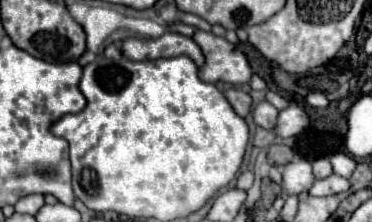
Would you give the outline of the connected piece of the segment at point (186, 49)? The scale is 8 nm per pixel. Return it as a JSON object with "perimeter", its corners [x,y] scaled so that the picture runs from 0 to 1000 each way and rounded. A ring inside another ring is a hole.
{"perimeter":[[[446,144],[435,171],[339,171],[328,189],[328,243],[349,270],[419,270],[462,252],[505,252],[527,297],[548,288],[548,252],[532,198],[489,153]]]}

